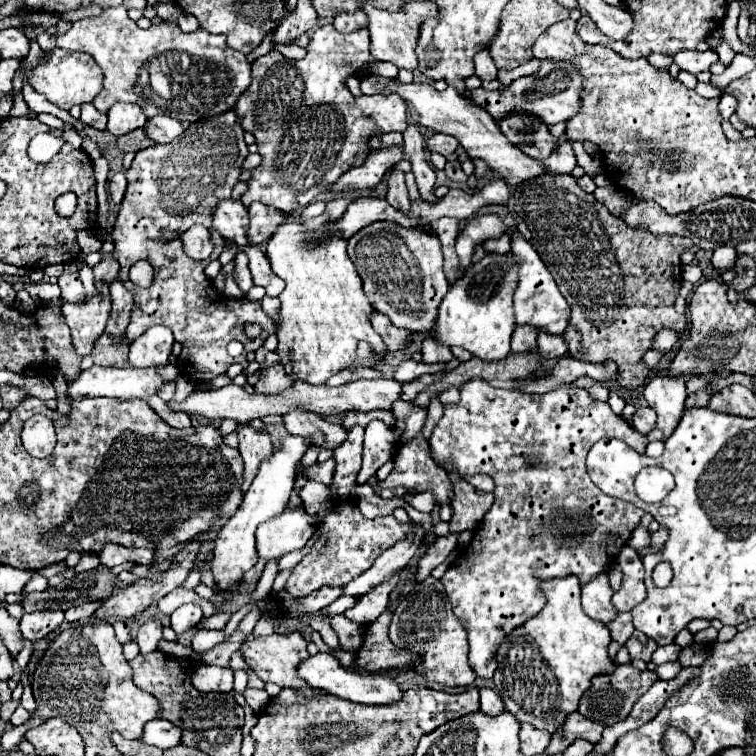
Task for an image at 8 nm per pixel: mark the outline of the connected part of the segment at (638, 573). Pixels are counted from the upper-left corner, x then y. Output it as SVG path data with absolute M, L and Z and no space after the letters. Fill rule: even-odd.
M625 545L620 551L616 562L621 565L623 571L623 583L621 589L613 595L613 605L619 613L631 611L639 601L647 597L645 583L643 583L643 564L637 552Z

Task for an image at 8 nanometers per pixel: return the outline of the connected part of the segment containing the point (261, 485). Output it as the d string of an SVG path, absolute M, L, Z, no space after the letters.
M289 435L283 441L283 447L279 451L275 451L269 457L269 461L265 461L259 467L259 473L253 479L249 491L245 493L243 503L239 505L237 513L231 519L227 519L227 523L221 525L217 539L215 539L213 559L211 559L211 571L213 571L215 583L221 591L239 593L245 571L249 571L257 563L257 557L259 557L257 549L255 549L255 529L259 527L259 523L263 523L265 519L273 519L275 515L279 515L279 511L285 509L291 489L293 489L293 481L295 481L295 465L301 461L301 457L307 449L309 449L309 445L305 443L303 437Z

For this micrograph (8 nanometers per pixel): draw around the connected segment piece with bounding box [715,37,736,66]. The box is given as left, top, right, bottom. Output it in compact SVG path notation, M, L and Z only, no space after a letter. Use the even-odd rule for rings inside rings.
M723 37L715 51L719 56L719 61L726 66L728 66L732 62L736 54Z

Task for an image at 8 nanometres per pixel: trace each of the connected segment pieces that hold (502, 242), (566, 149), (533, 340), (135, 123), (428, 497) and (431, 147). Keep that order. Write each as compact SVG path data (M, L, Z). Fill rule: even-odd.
M501 235L499 239L487 239L487 243L483 243L483 249L489 253L507 253L511 251L511 239L509 235Z
M559 143L559 147L555 147L555 151L551 151L551 155L547 159L543 159L543 165L551 171L551 173L571 173L571 169L577 165L571 143Z
M519 325L511 339L511 353L529 353L537 349L537 331L533 327Z
M117 103L109 109L109 125L107 131L115 137L125 135L127 131L135 131L143 127L147 121L145 113L135 103Z
M423 491L423 493L415 495L415 497L409 497L409 495L405 495L403 499L405 499L409 505L413 505L415 509L423 511L423 513L431 513L431 511L433 511L433 507L435 507L433 493L431 493L431 491Z
M435 133L433 137L427 139L427 151L429 153L441 153L443 157L449 157L457 151L459 143L451 137L451 135L443 135L443 133Z

